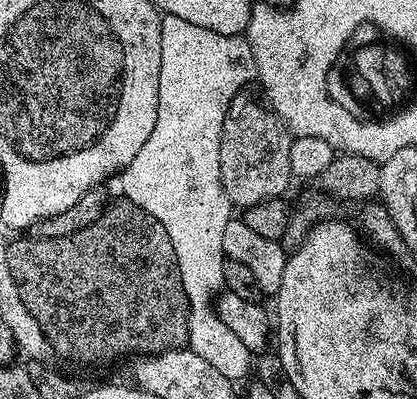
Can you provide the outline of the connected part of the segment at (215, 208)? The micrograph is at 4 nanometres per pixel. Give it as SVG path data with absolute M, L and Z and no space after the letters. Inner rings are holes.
M162 16L162 33L160 34L160 94L158 95L158 113L156 114L156 126L152 126L152 134L148 134L148 142L144 142L144 146L140 146L140 154L136 154L136 158L132 158L132 162L128 162L126 169L120 173L120 181L122 180L121 195L125 199L130 200L136 206L140 206L148 214L152 214L152 218L156 218L156 222L160 222L160 226L164 226L164 230L168 230L168 238L172 238L172 250L176 254L176 262L180 270L180 282L184 286L184 294L189 302L189 338L187 347L193 350L194 354L204 359L204 362L211 363L220 374L229 380L240 382L250 370L252 353L244 346L243 342L237 338L232 330L220 321L217 309L215 308L215 298L223 291L224 288L224 262L227 260L226 251L224 250L224 226L228 226L228 222L232 218L232 205L230 199L226 197L226 191L222 185L222 175L220 174L220 146L222 145L222 127L226 121L226 115L234 102L235 96L243 91L245 84L254 84L258 67L254 61L252 54L252 46L242 36L225 36L224 34L216 34L216 30L204 30L204 26L192 26L192 22L184 22L184 18L176 18L175 16Z

